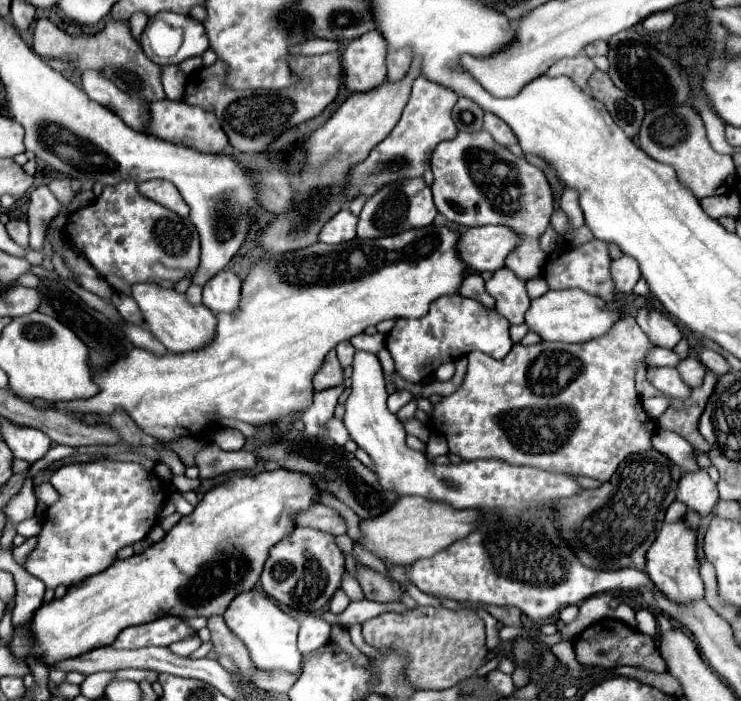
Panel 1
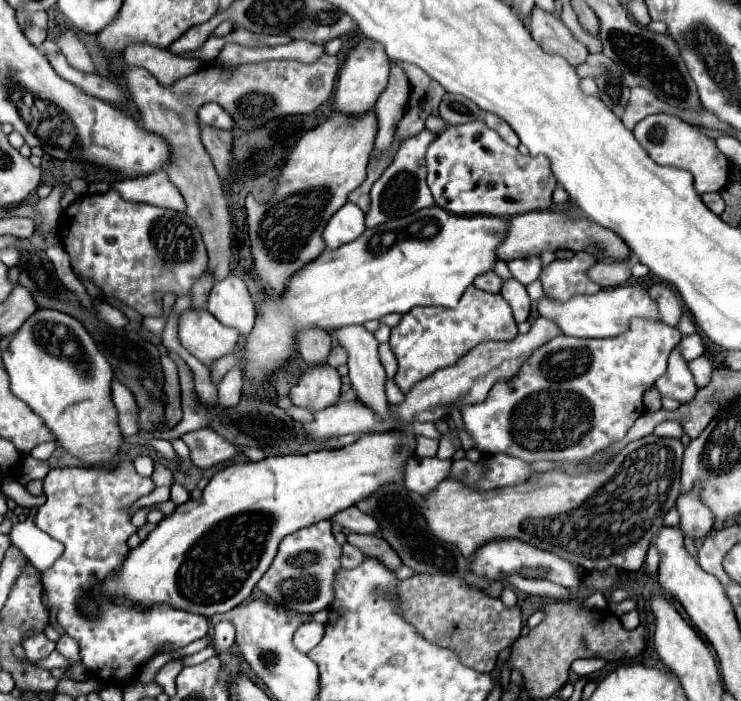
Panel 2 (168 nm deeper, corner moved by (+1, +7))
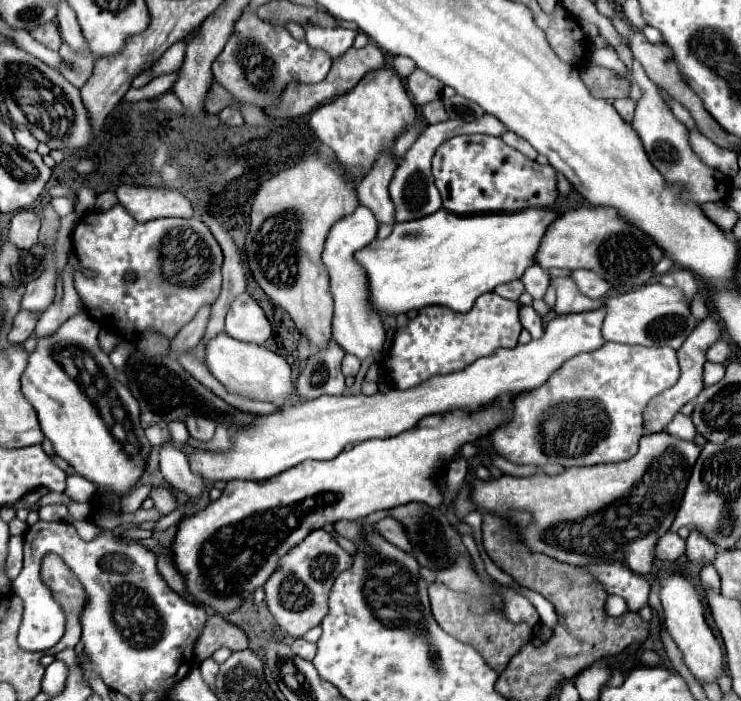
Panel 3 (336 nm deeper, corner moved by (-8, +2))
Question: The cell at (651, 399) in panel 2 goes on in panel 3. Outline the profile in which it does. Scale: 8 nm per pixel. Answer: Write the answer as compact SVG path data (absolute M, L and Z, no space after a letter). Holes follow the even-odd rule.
M676 413L674 421L666 425L666 433L674 435L674 437L678 437L678 439L688 439L688 441L692 441L694 435L696 435L696 429L694 429L694 425L692 425L692 417L686 417L686 415L682 415L682 413Z

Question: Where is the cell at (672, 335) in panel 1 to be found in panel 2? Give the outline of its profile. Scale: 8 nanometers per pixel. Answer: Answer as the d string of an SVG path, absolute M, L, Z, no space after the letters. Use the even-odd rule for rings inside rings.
M657 282L649 288L649 292L651 292L651 298L655 298L659 304L661 320L669 326L677 326L677 322L683 314L683 304L681 304L679 296L675 294L675 290L665 282Z

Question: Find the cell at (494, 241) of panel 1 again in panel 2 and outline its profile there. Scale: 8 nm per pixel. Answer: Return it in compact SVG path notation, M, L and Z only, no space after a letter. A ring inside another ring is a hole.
M541 210L541 212L527 212L521 216L511 218L509 232L503 244L497 248L497 254L501 260L517 260L527 256L541 256L545 250L571 250L581 252L587 248L597 248L603 254L605 262L619 262L619 260L631 260L629 246L611 230L587 220L587 218L569 218L563 210Z

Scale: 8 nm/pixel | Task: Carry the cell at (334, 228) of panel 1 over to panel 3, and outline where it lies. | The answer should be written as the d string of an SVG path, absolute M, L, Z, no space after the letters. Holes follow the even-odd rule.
M358 205L352 215L342 217L330 229L330 235L326 239L326 247L324 247L324 253L322 253L322 261L328 267L330 283L332 283L332 295L334 295L334 321L332 321L334 341L346 353L352 353L358 359L368 359L368 357L376 355L376 363L382 363L380 351L382 351L382 345L384 345L384 325L368 303L364 269L354 259L354 251L366 247L376 237L376 231L378 231L378 221L376 221L374 213L368 207Z

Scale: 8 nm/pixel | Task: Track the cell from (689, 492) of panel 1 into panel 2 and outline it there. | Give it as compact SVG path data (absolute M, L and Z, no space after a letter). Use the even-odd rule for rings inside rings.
M699 492L679 496L677 510L681 514L679 530L691 538L705 538L713 528L713 516L707 506L701 504Z

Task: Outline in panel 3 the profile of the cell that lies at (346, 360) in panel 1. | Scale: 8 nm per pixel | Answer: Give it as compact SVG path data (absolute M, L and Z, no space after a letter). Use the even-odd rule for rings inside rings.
M346 355L344 361L342 361L342 373L344 375L356 375L358 369L360 369L360 359L352 357L352 355Z

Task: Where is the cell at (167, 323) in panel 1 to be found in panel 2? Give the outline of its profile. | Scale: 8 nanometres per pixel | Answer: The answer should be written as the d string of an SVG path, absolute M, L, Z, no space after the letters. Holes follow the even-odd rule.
M185 310L179 318L179 338L181 346L207 368L231 354L239 342L239 334L219 324L207 310Z

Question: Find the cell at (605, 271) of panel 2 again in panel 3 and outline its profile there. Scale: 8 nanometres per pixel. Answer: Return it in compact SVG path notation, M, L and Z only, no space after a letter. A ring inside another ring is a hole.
M578 269L578 271L572 271L572 279L576 281L578 289L588 295L588 297L594 297L594 299L600 299L608 293L610 289L610 283L606 279L602 279L600 275L592 273L592 271L586 271L586 269Z

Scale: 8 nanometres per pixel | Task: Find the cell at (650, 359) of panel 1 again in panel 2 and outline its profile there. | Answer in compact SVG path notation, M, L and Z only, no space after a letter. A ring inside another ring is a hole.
M691 334L691 336L681 338L679 348L681 348L681 352L683 352L683 356L685 356L687 360L699 358L699 356L705 352L705 344L703 344L703 340L701 340L699 334Z

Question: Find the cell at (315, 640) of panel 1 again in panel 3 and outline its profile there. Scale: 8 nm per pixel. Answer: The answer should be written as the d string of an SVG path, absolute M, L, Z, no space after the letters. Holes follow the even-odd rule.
M294 639L292 651L294 651L298 657L302 657L302 659L312 661L314 655L316 655L316 643L308 643L308 641L304 641L304 639Z

